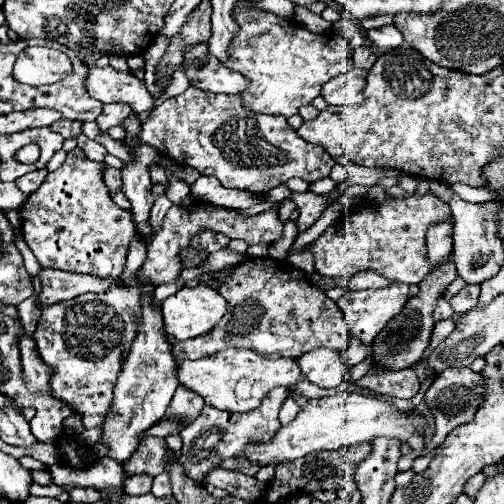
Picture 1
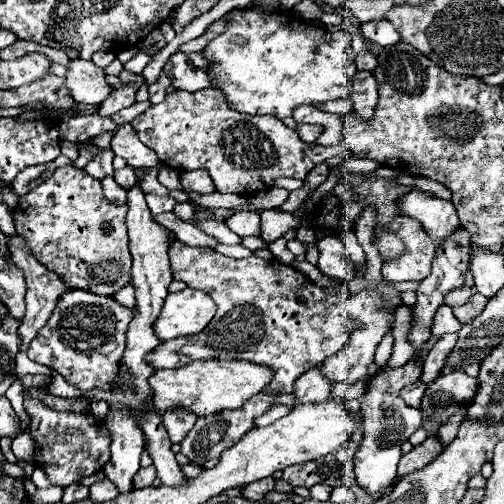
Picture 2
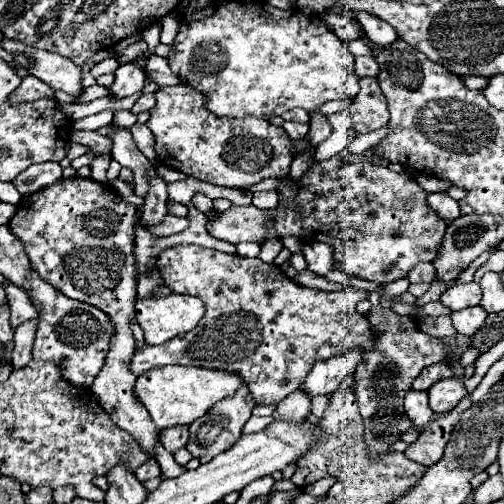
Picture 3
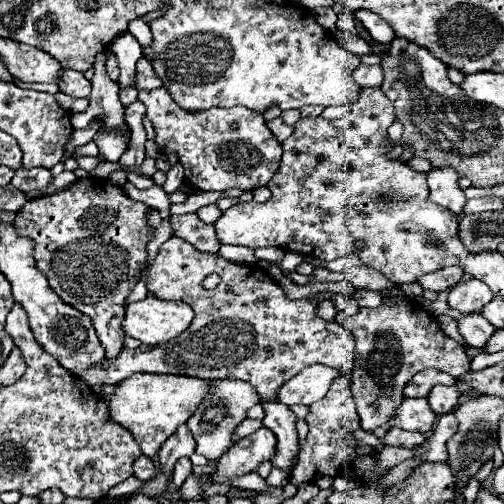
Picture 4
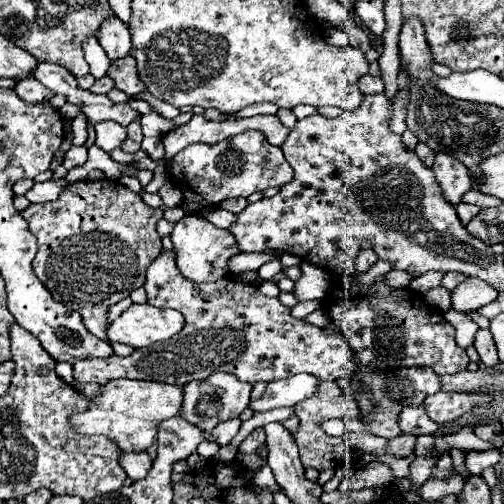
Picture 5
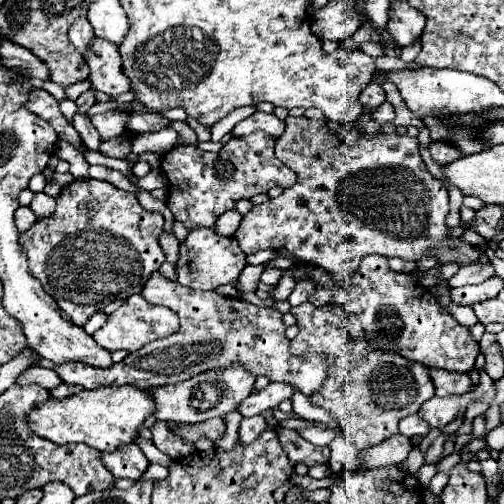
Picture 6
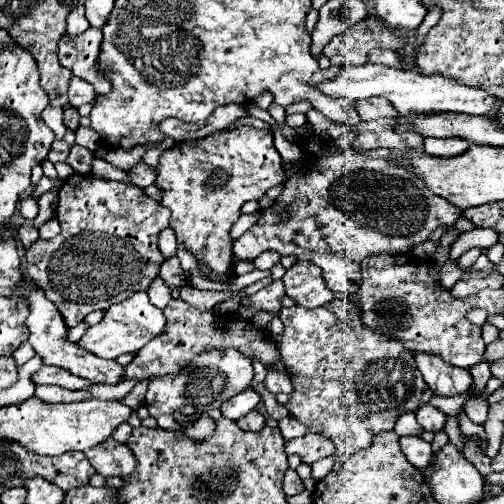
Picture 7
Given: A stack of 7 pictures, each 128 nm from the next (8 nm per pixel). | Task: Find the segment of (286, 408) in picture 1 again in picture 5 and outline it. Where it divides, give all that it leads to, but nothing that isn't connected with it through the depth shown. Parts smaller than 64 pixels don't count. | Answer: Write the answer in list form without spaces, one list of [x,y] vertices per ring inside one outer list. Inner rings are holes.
[[[240,418],[224,422],[220,428],[216,428],[216,432],[212,432],[212,440],[218,440],[218,444],[220,444],[220,446],[228,444],[228,442],[238,434],[240,424],[242,424],[242,420],[240,420]]]

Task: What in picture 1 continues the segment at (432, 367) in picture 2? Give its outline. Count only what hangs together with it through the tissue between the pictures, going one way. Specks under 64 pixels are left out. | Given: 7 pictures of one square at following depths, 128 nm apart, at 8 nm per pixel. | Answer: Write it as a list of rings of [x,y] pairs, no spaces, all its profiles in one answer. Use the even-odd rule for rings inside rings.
[[[440,320],[440,322],[436,322],[434,332],[432,332],[432,340],[430,340],[430,348],[436,348],[436,344],[440,344],[440,340],[450,336],[454,328],[456,328],[454,320]]]

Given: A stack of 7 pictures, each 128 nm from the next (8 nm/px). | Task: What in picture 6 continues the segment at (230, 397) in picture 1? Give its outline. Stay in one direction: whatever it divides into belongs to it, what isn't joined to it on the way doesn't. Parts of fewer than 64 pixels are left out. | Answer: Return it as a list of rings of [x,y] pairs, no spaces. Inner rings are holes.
[[[134,384],[100,386],[96,390],[82,390],[64,400],[46,400],[32,410],[30,428],[54,444],[84,442],[102,452],[114,452],[120,446],[134,444],[140,436],[140,428],[148,416],[154,416],[156,402],[150,392],[140,390]]]

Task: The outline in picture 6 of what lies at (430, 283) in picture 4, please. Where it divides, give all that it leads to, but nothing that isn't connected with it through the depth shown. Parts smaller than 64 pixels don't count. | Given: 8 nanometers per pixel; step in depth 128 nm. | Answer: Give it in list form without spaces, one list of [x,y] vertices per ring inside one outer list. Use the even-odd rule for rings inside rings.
[[[470,264],[468,268],[460,268],[456,272],[456,276],[452,276],[448,280],[448,284],[450,284],[450,288],[460,288],[466,284],[480,284],[492,276],[494,276],[492,264]]]

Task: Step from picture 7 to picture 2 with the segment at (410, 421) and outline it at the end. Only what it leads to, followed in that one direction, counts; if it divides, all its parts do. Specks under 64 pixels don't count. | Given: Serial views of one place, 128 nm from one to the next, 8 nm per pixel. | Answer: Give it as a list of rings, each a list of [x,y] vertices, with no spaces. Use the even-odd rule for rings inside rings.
[[[418,380],[416,384],[410,384],[410,386],[404,386],[400,390],[400,398],[408,404],[408,406],[414,406],[414,408],[420,408],[420,400],[424,396],[424,390],[426,390],[426,384],[422,380]]]

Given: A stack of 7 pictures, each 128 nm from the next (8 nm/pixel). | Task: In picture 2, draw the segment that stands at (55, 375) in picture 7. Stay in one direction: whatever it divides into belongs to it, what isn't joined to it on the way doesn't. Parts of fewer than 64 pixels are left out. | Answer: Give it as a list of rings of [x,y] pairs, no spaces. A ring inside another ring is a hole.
[[[174,240],[168,250],[174,280],[186,282],[190,288],[204,290],[218,306],[212,324],[198,336],[162,342],[148,364],[156,368],[180,368],[194,360],[252,360],[274,368],[272,384],[264,392],[292,392],[296,378],[340,352],[352,336],[352,320],[344,308],[350,292],[346,286],[338,294],[322,290],[302,272],[278,260],[262,260],[256,254],[234,260],[210,248],[192,248]]]

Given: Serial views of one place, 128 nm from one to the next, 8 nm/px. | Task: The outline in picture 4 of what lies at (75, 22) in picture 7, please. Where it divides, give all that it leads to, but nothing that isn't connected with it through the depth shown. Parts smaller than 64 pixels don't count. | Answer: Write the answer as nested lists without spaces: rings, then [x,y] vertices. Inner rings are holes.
[[[104,52],[102,56],[96,56],[94,64],[94,78],[92,78],[92,94],[90,94],[90,106],[86,112],[72,114],[72,126],[74,128],[86,128],[90,120],[96,114],[104,116],[104,122],[100,126],[102,134],[120,132],[124,136],[130,136],[130,126],[124,120],[124,106],[120,102],[120,86],[108,78],[104,70]]]

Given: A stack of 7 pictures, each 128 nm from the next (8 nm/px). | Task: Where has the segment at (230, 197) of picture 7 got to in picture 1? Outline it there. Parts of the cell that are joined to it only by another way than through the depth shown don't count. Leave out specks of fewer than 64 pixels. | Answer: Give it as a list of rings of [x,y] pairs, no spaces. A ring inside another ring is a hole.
[[[188,88],[180,96],[168,98],[164,104],[156,106],[146,122],[142,124],[140,140],[154,146],[158,152],[162,150],[164,156],[172,158],[178,164],[186,164],[196,168],[204,176],[214,176],[222,182],[226,188],[242,188],[256,194],[268,192],[274,186],[288,182],[292,176],[298,176],[306,180],[308,184],[330,176],[336,160],[320,146],[314,146],[306,140],[302,140],[294,128],[288,126],[284,116],[268,116],[268,114],[256,114],[242,106],[240,96],[228,96],[228,94],[212,94],[204,92],[200,88]]]

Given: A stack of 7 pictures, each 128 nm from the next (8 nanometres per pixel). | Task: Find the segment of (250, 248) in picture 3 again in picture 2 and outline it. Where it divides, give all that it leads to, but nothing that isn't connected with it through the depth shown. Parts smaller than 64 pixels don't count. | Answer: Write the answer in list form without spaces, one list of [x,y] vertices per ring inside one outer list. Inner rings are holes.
[[[204,220],[204,222],[198,222],[198,226],[208,232],[210,236],[214,236],[220,244],[240,244],[240,236],[236,236],[224,222],[218,222],[218,220]]]

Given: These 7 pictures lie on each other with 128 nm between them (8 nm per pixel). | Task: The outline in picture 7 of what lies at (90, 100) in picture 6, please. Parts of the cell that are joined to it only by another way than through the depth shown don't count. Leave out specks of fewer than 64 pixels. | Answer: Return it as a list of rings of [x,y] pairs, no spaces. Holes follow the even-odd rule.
[[[74,106],[66,108],[66,112],[64,112],[64,124],[66,124],[66,128],[70,128],[70,130],[76,130],[76,128],[78,128],[78,122],[80,122],[78,108],[74,108]]]

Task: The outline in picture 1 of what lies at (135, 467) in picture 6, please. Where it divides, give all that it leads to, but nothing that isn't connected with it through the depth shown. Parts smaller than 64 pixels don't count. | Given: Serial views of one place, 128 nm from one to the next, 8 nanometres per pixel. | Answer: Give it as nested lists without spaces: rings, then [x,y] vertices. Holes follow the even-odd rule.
[[[138,474],[138,476],[130,476],[124,482],[124,490],[128,496],[142,496],[148,494],[152,488],[152,476],[148,474]]]

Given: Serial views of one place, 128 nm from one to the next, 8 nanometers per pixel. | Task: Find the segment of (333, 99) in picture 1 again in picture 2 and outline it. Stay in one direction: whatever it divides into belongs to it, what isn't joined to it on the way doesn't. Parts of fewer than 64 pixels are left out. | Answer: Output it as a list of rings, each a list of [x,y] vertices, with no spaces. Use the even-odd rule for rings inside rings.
[[[356,72],[352,76],[352,104],[354,112],[368,120],[378,102],[378,84],[370,72]]]

